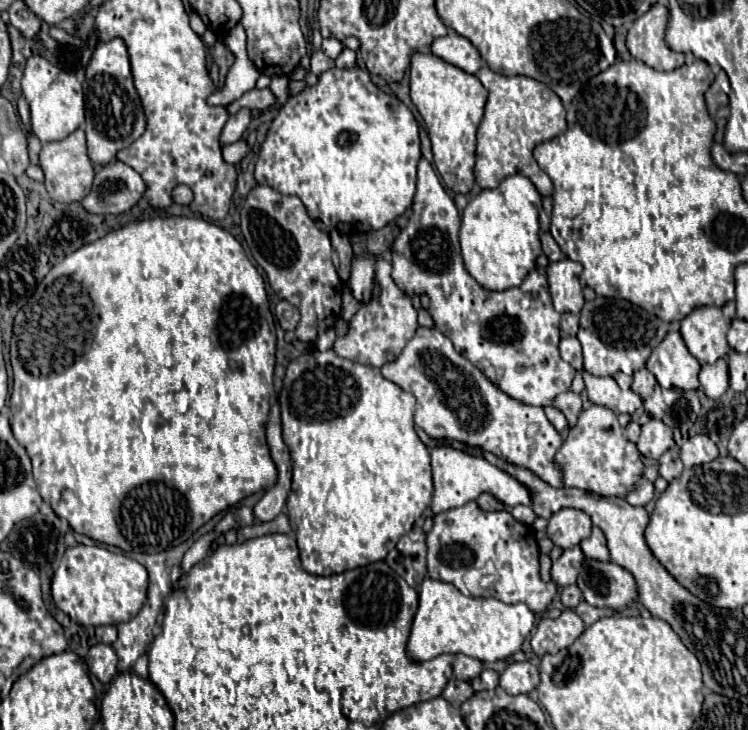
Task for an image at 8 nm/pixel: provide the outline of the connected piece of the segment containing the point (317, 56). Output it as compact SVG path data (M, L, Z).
M318 50L318 52L314 52L312 54L312 58L310 58L310 72L312 74L322 74L326 68L332 68L334 66L334 62L322 52L322 50Z

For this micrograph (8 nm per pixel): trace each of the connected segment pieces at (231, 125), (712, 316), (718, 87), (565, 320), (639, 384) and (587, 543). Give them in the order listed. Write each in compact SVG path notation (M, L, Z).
M241 108L238 114L230 116L224 130L222 130L222 136L220 136L220 142L226 146L226 144L232 144L232 142L238 142L240 136L244 134L244 130L248 128L250 124L250 109Z
M700 306L682 320L680 334L692 356L700 362L714 364L718 358L726 358L730 350L726 342L728 328L730 324L718 306Z
M721 70L715 77L714 84L708 88L706 92L706 106L708 106L708 114L714 118L716 112L729 104L729 93L731 86L726 73Z
M562 314L562 324L560 324L564 336L576 336L578 332L578 316L576 314Z
M642 368L642 370L634 372L632 390L634 390L636 394L640 394L642 398L648 398L648 396L652 394L654 386L656 386L656 378L654 378L654 374L652 374L652 372L648 372L646 368Z
M594 526L592 534L584 542L580 542L580 548L584 550L586 558L594 558L594 560L602 560L602 562L610 560L610 552L608 552L608 546L606 546L604 532L598 526Z

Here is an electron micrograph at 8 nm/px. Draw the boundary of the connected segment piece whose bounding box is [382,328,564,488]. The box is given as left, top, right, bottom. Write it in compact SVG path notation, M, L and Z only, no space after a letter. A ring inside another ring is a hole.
M418 328L402 354L382 366L382 376L416 398L418 428L430 438L448 438L478 446L534 472L554 488L564 486L564 472L554 458L562 446L562 436L548 422L544 410L512 400L498 390L476 366L454 350L452 342L440 330Z

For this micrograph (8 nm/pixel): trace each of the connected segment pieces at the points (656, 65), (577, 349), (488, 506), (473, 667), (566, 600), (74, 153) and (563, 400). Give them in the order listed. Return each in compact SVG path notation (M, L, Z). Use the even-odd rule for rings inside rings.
M654 4L646 14L642 14L626 37L626 46L633 58L642 60L654 70L671 71L685 63L685 56L677 53L664 42L664 32L668 24L668 8Z
M562 338L560 354L568 364L572 364L578 372L582 372L582 346L580 346L578 338Z
M480 494L478 500L476 500L476 504L478 504L484 512L494 512L494 510L502 510L502 508L504 508L504 504L498 502L492 494Z
M456 654L454 656L454 676L458 680L466 680L470 682L472 678L476 678L482 672L482 662L476 658L470 658L466 654Z
M566 586L566 588L562 588L560 600L562 600L562 604L566 608L576 608L578 602L580 602L580 590L578 590L578 586Z
M82 128L74 130L68 138L60 142L48 142L42 146L40 152L40 166L44 170L44 184L52 200L56 202L80 202L90 194L92 180L94 180L94 168L86 152L86 134Z
M564 392L564 394L560 394L560 396L554 400L554 406L564 412L564 416L568 418L568 422L570 422L572 426L576 424L578 414L582 412L582 400L580 400L580 396L574 394L574 392Z

